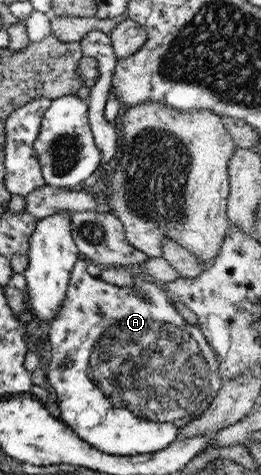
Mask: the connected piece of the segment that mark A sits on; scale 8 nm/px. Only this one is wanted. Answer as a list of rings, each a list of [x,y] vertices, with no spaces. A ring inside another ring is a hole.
[[[80,256],[80,259],[75,262],[74,269],[71,272],[70,285],[67,289],[67,297],[61,305],[59,316],[50,322],[49,327],[52,356],[50,364],[48,364],[47,380],[54,388],[55,398],[61,410],[60,418],[63,418],[65,423],[78,432],[80,438],[85,439],[106,454],[135,457],[136,455],[155,453],[166,449],[171,442],[177,440],[176,434],[179,434],[182,429],[200,417],[211,406],[212,401],[219,396],[223,380],[220,378],[220,362],[216,350],[210,345],[202,327],[197,324],[192,326],[186,324],[184,318],[176,312],[176,308],[168,302],[160,284],[147,280],[139,272],[139,269],[133,270],[134,287],[130,289],[130,287],[113,286],[111,283],[104,282],[103,279],[91,275],[86,269],[87,264],[88,261],[83,256]],[[140,289],[143,290],[145,296],[137,294]]]

